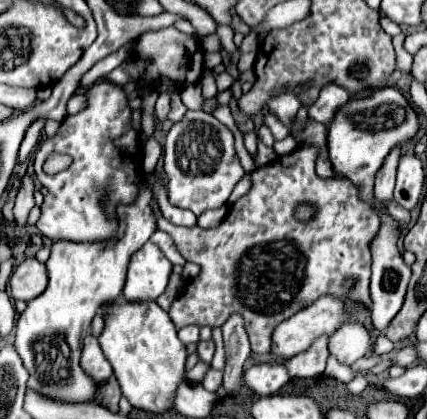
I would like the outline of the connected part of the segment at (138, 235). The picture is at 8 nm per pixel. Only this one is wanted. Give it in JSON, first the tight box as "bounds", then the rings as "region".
{"bounds":[16,183,156,403],"region":[[[146,183],[140,185],[140,195],[132,205],[118,205],[116,215],[118,215],[118,235],[110,241],[104,243],[72,243],[72,241],[54,241],[50,259],[46,261],[48,267],[48,287],[42,295],[36,299],[28,301],[26,311],[20,315],[16,323],[16,351],[24,361],[24,367],[30,373],[28,387],[34,387],[34,391],[42,395],[54,395],[54,399],[66,399],[66,403],[94,403],[96,401],[96,391],[98,385],[86,371],[80,367],[80,355],[82,355],[82,341],[90,333],[92,319],[98,311],[104,307],[116,303],[122,295],[122,287],[126,283],[126,273],[130,259],[136,251],[142,249],[142,245],[150,239],[150,235],[156,229],[156,219],[150,211],[150,191]]]}

